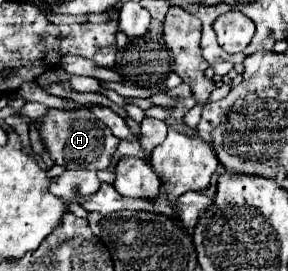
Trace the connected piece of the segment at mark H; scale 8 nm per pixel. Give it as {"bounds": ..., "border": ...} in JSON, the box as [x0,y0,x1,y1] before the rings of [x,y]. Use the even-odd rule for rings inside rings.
{"bounds":[38,108,118,170],"border":[[[50,108],[42,118],[38,118],[40,122],[40,136],[44,146],[50,152],[50,158],[66,168],[74,168],[78,170],[80,166],[84,166],[86,170],[102,170],[110,166],[110,158],[116,152],[118,146],[118,138],[114,138],[114,134],[110,130],[106,130],[106,126],[102,126],[102,122],[98,118],[94,118],[94,114],[86,108],[72,108],[72,110],[54,110]]]}

